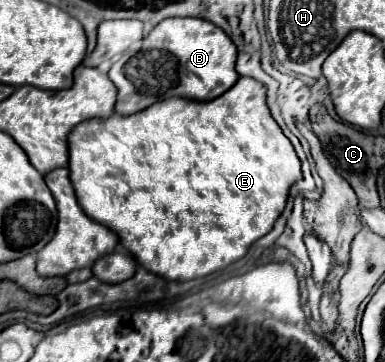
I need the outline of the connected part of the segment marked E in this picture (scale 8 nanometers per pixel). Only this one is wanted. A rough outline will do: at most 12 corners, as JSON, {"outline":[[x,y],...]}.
{"outline":[[243,76],[69,136],[79,206],[187,282],[303,180]]}

